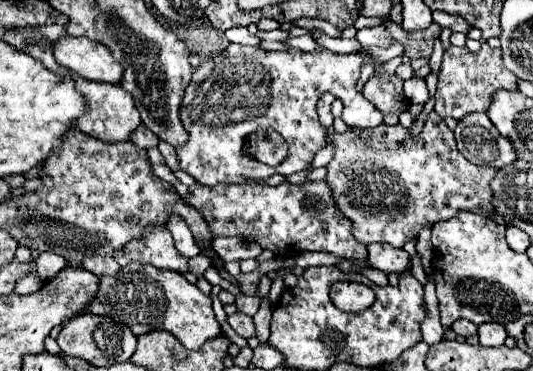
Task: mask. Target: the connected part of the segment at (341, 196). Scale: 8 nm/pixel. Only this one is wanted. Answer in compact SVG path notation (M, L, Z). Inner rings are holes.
M437 112L429 114L419 136L411 136L399 124L381 124L375 128L353 126L347 132L335 130L327 134L327 144L333 146L333 158L325 166L325 182L333 190L337 210L353 222L355 240L365 246L387 242L403 248L423 228L431 228L439 220L449 220L461 210L477 214L477 206L485 210L485 216L495 214L489 184L499 170L473 166L465 160L455 146L453 132ZM427 196L435 204L427 204Z

